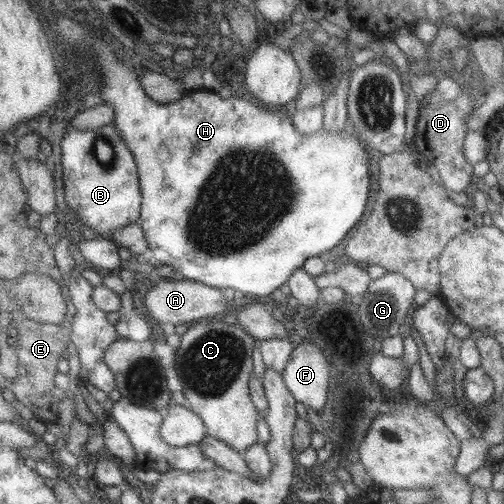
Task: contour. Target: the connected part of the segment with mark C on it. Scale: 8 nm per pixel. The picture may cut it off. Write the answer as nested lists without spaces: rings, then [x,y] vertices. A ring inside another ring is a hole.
[[[223,322],[195,324],[180,336],[180,339],[181,345],[174,352],[174,368],[182,384],[183,396],[191,405],[190,412],[199,416],[205,426],[205,434],[223,441],[225,445],[243,455],[245,449],[259,439],[256,424],[260,414],[253,407],[247,384],[252,372],[251,357],[256,340],[234,322],[233,326]]]

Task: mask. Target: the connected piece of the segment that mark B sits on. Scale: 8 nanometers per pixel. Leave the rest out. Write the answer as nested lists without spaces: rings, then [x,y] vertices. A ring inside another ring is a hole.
[[[113,125],[91,130],[67,127],[61,141],[63,187],[71,211],[87,225],[87,235],[106,236],[111,231],[141,218],[142,191],[138,183],[137,162],[126,141]]]

